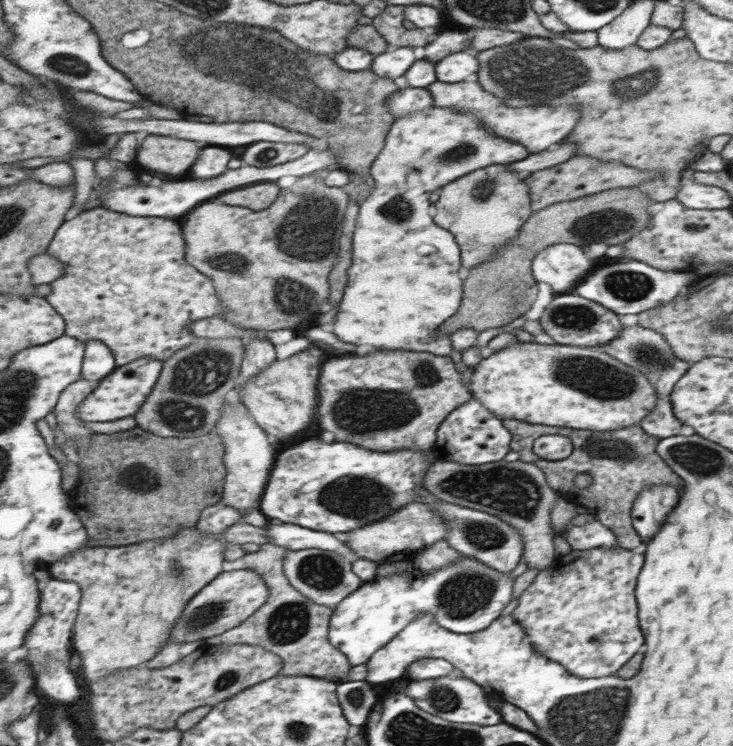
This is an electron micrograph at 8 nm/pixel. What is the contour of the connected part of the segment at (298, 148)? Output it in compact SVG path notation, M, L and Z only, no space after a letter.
M255 142L249 144L241 158L255 168L267 168L267 166L275 166L293 158L300 158L308 151L305 144L297 144L297 142Z

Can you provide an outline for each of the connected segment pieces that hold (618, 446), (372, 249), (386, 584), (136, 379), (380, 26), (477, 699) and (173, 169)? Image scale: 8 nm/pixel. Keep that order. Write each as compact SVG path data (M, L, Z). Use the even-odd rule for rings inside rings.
M503 419L502 425L510 432L509 448L519 453L518 460L535 465L543 471L547 483L560 497L578 505L585 505L601 525L605 525L616 536L620 548L632 550L641 544L640 536L632 525L631 511L636 497L645 488L667 484L675 486L677 492L683 486L683 481L665 464L663 458L656 452L656 444L660 439L649 436L638 424L621 428L616 431L597 432L595 430L577 430L529 424L515 419ZM555 434L567 437L572 444L570 455L561 460L546 461L532 451L535 438ZM585 472L591 476L591 484L579 488L573 483L573 478Z
M431 105L427 109L413 111L407 113L407 115L401 115L401 117L392 121L389 131L387 131L387 138L384 140L384 148L381 150L380 155L376 157L372 163L372 167L369 168L369 174L374 181L374 187L370 189L369 195L359 205L354 206L353 214L357 214L355 218L355 230L353 230L353 250L351 250L351 266L347 268L347 282L345 288L343 288L343 298L341 298L341 304L339 304L339 316L335 318L335 326L333 326L333 334L343 340L343 342L349 342L349 344L369 344L373 348L401 348L401 350L419 350L415 348L417 342L421 342L421 348L425 352L433 353L435 356L451 356L453 353L452 346L449 346L449 340L447 338L433 338L433 332L435 328L445 322L447 318L451 318L459 310L461 300L461 278L457 276L457 270L459 270L459 249L458 244L453 242L453 235L448 229L441 228L440 225L435 223L435 220L431 220L429 216L429 194L435 192L437 188L444 187L447 183L452 183L453 180L459 179L460 176L467 175L469 172L476 171L479 168L485 168L503 164L509 164L509 162L517 162L521 158L525 158L527 152L523 148L522 144L513 142L512 140L505 140L505 138L495 135L484 127L484 124L477 119L477 115L473 113L465 113L465 111L457 111L451 107L436 107Z
M460 556L460 560L434 571L431 574L421 574L412 568L408 574L389 576L387 578L374 578L373 581L362 583L357 590L347 594L334 609L332 609L331 622L328 626L328 641L348 658L353 667L368 662L377 650L391 642L409 622L417 618L417 615L429 611L433 619L442 628L456 634L474 634L484 631L495 622L503 606L509 604L511 596L511 580L507 578L509 573L497 573L486 568L476 559Z
M145 356L145 358L133 360L132 363L117 367L115 372L100 381L95 392L89 394L79 404L77 416L87 422L113 422L113 420L119 420L125 416L135 415L143 406L145 398L151 394L156 381L159 380L162 366L162 361Z
M387 5L376 18L372 19L371 26L390 48L425 47L431 40L431 34L423 34L416 28L413 30L403 28L402 12L401 5Z
M441 676L441 678L431 678L429 680L403 681L401 679L401 682L405 682L403 692L412 697L417 708L420 708L423 712L432 713L433 716L441 717L443 720L449 720L449 722L459 722L459 724L475 724L475 726L488 727L501 722L499 714L493 708L489 708L480 685L469 680L468 677L451 680L447 676Z
M149 136L135 152L135 162L141 169L153 170L167 176L189 174L197 158L197 146L191 140L171 136Z

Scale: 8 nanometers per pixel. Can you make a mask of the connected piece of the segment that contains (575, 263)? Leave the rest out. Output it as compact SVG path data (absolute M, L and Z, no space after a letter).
M553 244L540 250L530 264L532 277L537 284L544 282L549 285L554 294L569 293L580 284L591 271L591 261L585 257L584 247L574 244Z

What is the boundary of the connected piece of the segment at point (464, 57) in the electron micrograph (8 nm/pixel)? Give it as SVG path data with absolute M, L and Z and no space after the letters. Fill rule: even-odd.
M459 52L449 54L446 58L434 64L433 70L438 82L454 84L465 81L467 76L475 74L478 69L478 61L475 56L469 56L473 52Z

